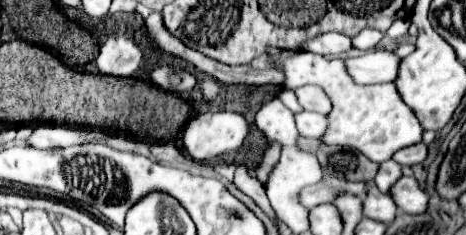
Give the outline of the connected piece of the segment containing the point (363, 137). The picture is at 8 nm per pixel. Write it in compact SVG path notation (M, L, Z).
M299 53L283 63L285 71L285 87L299 87L299 85L321 85L325 91L331 91L333 97L333 111L331 111L331 129L329 137L326 133L321 141L328 145L355 147L361 149L373 161L383 163L391 159L399 149L415 145L423 139L423 127L419 125L413 109L405 105L401 99L395 83L381 83L381 85L357 85L345 61L339 57L323 57L319 53Z

